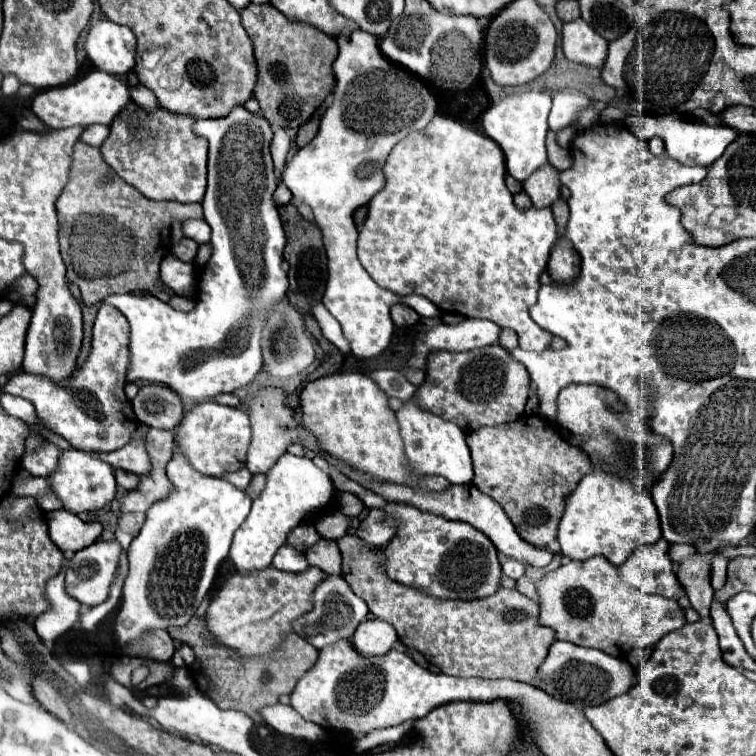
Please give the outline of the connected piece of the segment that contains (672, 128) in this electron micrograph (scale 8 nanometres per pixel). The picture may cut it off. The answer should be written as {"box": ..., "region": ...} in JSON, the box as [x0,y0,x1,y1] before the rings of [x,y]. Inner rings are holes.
{"box":[638,114,738,166],"region":[[[640,114],[638,116],[640,124],[638,124],[638,136],[642,140],[660,136],[666,144],[666,154],[674,160],[680,160],[684,164],[702,164],[702,166],[710,166],[714,160],[718,160],[722,156],[722,152],[726,150],[726,146],[738,136],[738,132],[726,124],[706,124],[706,122],[686,122],[686,120],[678,120],[674,116],[646,116]]]}

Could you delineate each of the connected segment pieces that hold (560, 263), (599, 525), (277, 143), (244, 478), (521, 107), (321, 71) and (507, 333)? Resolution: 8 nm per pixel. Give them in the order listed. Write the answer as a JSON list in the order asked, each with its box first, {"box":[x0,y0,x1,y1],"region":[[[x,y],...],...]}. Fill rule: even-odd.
[{"box":[548,236,580,282],"region":[[[558,236],[552,246],[548,270],[554,282],[572,282],[580,272],[580,256],[564,236]]]},{"box":[558,460,660,566],"region":[[[596,460],[592,462],[592,474],[584,476],[576,492],[566,500],[566,512],[558,528],[560,554],[572,560],[604,556],[612,564],[620,566],[640,546],[660,540],[660,518],[650,496],[636,494],[632,484],[626,484],[626,480],[618,480],[616,476],[608,476]]]},{"box":[270,130,290,174],"region":[[[276,130],[276,132],[274,132],[270,150],[272,150],[272,158],[274,158],[276,174],[280,174],[282,168],[284,168],[284,164],[286,164],[288,150],[290,150],[290,138],[288,138],[288,134],[286,134],[284,130]]]},{"box":[222,468,248,488],"region":[[[242,468],[242,470],[238,470],[238,472],[230,472],[230,474],[226,474],[226,476],[222,476],[224,480],[230,480],[234,486],[238,486],[238,488],[246,488],[248,486],[248,468]]]},{"box":[482,92,550,182],"region":[[[522,92],[512,94],[498,104],[494,104],[482,118],[484,132],[502,148],[506,158],[506,170],[518,182],[524,182],[538,166],[546,164],[546,132],[550,112],[550,94],[548,92]]]},{"box":[240,4,338,128],"region":[[[248,4],[240,10],[240,16],[254,44],[258,64],[254,96],[262,114],[272,126],[288,128],[304,124],[332,92],[334,74],[330,66],[338,54],[336,40],[312,24],[286,20],[272,4]]]},{"box":[500,330,518,350],"region":[[[502,330],[500,332],[500,346],[504,346],[506,350],[512,350],[518,346],[518,336],[514,334],[514,330]]]}]

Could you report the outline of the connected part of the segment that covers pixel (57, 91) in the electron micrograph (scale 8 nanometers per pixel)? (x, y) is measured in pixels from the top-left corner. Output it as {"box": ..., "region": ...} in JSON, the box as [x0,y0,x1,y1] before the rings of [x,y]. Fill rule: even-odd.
{"box":[32,70,130,128],"region":[[[94,70],[88,76],[70,82],[66,86],[50,88],[32,100],[32,112],[48,126],[48,128],[66,128],[66,126],[90,126],[90,124],[110,124],[114,116],[128,104],[130,94],[124,82],[120,82],[116,76]]]}

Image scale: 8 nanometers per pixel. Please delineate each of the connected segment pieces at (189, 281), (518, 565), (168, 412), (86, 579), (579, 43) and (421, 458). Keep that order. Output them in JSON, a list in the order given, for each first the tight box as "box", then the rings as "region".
[{"box":[160,254,194,296],"region":[[[168,254],[160,264],[162,282],[180,296],[190,296],[194,284],[194,266],[178,260],[174,254]]]},{"box":[500,556,526,580],"region":[[[500,556],[500,564],[502,564],[502,570],[508,578],[514,578],[514,580],[520,580],[524,576],[524,570],[526,566],[518,560],[510,560],[508,556]]]},{"box":[132,384,182,430],"region":[[[148,384],[138,390],[132,400],[134,414],[142,424],[152,428],[172,430],[182,420],[182,402],[180,396],[160,384]]]},{"box":[66,540,122,606],"region":[[[98,540],[94,544],[78,550],[66,568],[66,592],[70,596],[74,596],[80,604],[86,604],[86,606],[96,606],[96,604],[104,602],[110,592],[110,584],[112,584],[116,568],[118,568],[120,554],[122,554],[122,546],[116,540],[110,540],[110,542]]]},{"box":[562,18,608,68],"region":[[[576,18],[564,24],[562,50],[572,62],[602,68],[608,54],[608,42],[598,36],[598,32],[594,32],[582,18]]]},{"box":[396,400,474,484],"region":[[[412,400],[406,402],[396,412],[396,418],[400,422],[406,458],[414,472],[444,476],[450,480],[450,484],[470,484],[472,482],[474,472],[472,460],[470,460],[470,450],[466,446],[466,438],[464,438],[462,430],[456,424],[418,408],[418,404]]]}]

